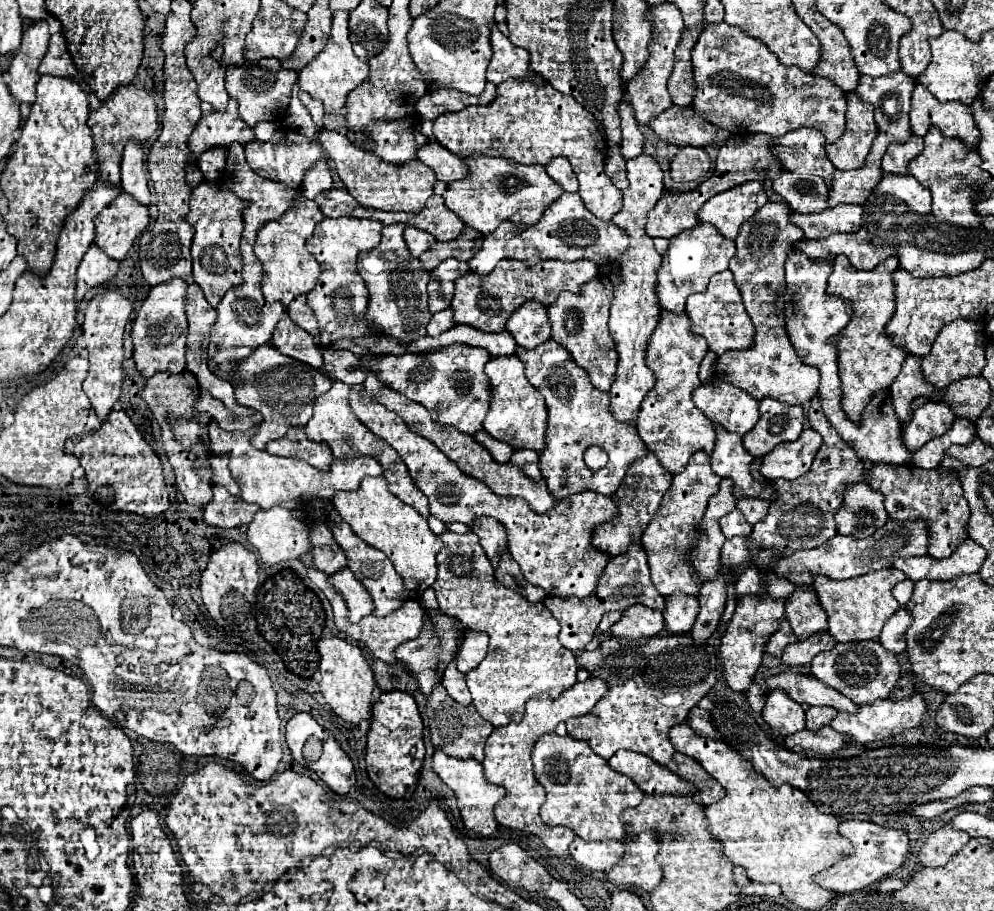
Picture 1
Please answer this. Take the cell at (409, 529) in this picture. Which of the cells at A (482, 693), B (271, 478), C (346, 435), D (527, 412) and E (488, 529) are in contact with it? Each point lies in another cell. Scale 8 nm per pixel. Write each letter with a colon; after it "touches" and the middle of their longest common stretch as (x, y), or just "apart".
A: touches (436, 558)
B: touches (359, 485)
C: touches (401, 499)
D: apart
E: apart

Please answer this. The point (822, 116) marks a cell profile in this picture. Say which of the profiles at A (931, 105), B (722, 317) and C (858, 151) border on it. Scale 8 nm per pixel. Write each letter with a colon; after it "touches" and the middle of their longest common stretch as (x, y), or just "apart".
A: apart
B: apart
C: touches (845, 122)

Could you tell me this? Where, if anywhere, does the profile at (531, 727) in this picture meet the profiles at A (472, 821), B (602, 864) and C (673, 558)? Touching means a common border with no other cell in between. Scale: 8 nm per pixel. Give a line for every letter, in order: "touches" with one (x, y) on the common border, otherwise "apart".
A: touches (495, 784)
B: touches (570, 844)
C: apart

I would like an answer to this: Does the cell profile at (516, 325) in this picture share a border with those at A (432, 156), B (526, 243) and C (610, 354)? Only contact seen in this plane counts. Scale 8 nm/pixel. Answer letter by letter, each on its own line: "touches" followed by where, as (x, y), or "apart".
A: apart
B: apart
C: touches (548, 321)

